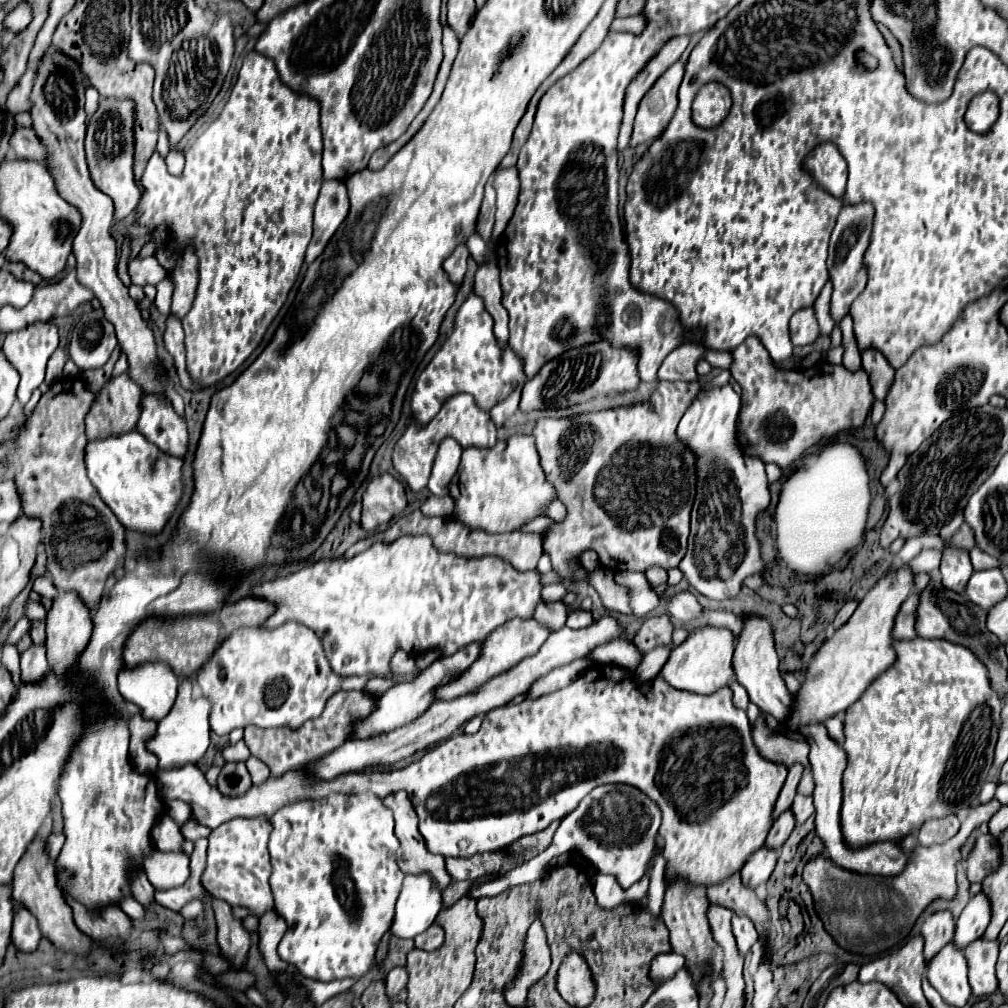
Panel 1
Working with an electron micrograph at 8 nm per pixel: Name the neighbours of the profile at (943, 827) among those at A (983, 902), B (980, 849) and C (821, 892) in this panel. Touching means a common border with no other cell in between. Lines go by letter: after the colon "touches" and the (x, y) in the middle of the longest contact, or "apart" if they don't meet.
A: apart
B: apart
C: touches (942, 842)

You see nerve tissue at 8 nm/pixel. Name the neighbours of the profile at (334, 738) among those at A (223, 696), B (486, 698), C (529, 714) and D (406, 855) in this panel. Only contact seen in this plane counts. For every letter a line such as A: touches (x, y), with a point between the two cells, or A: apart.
A: touches (308, 718)
B: touches (326, 754)
C: touches (287, 771)
D: apart

